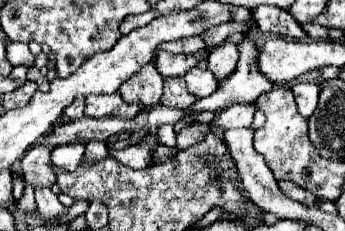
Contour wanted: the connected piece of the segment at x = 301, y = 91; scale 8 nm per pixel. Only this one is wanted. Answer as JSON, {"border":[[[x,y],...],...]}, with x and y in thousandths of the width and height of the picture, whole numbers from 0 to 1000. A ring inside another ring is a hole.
{"border":[[[867,355],[855,364],[849,381],[849,407],[855,407],[855,442],[861,442],[861,468],[867,468],[867,494],[878,511],[896,511],[913,468],[919,468],[919,433],[925,433],[925,372],[907,364],[907,355]]]}

